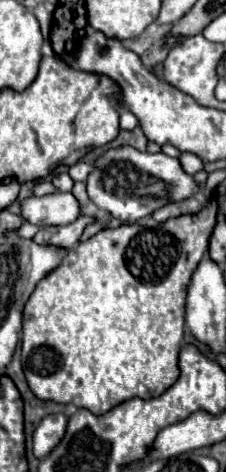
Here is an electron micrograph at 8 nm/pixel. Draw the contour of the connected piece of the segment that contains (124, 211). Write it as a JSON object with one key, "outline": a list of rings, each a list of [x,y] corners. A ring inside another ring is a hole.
{"outline":[[[120,147],[120,149],[110,149],[102,157],[96,159],[96,171],[88,175],[88,197],[104,211],[108,211],[112,217],[120,219],[122,223],[134,223],[152,211],[164,207],[166,203],[178,203],[184,199],[190,199],[192,195],[198,193],[198,183],[194,181],[192,175],[188,175],[180,161],[174,157],[168,157],[164,153],[142,153],[132,147]]]}

